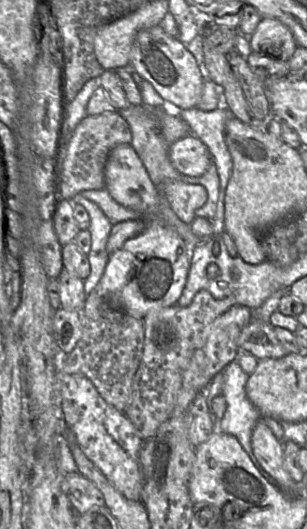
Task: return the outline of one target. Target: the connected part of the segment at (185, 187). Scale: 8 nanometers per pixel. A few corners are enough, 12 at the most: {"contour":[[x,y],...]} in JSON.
{"contour":[[165,181],[159,190],[178,218],[191,225],[206,203],[204,186]]}

